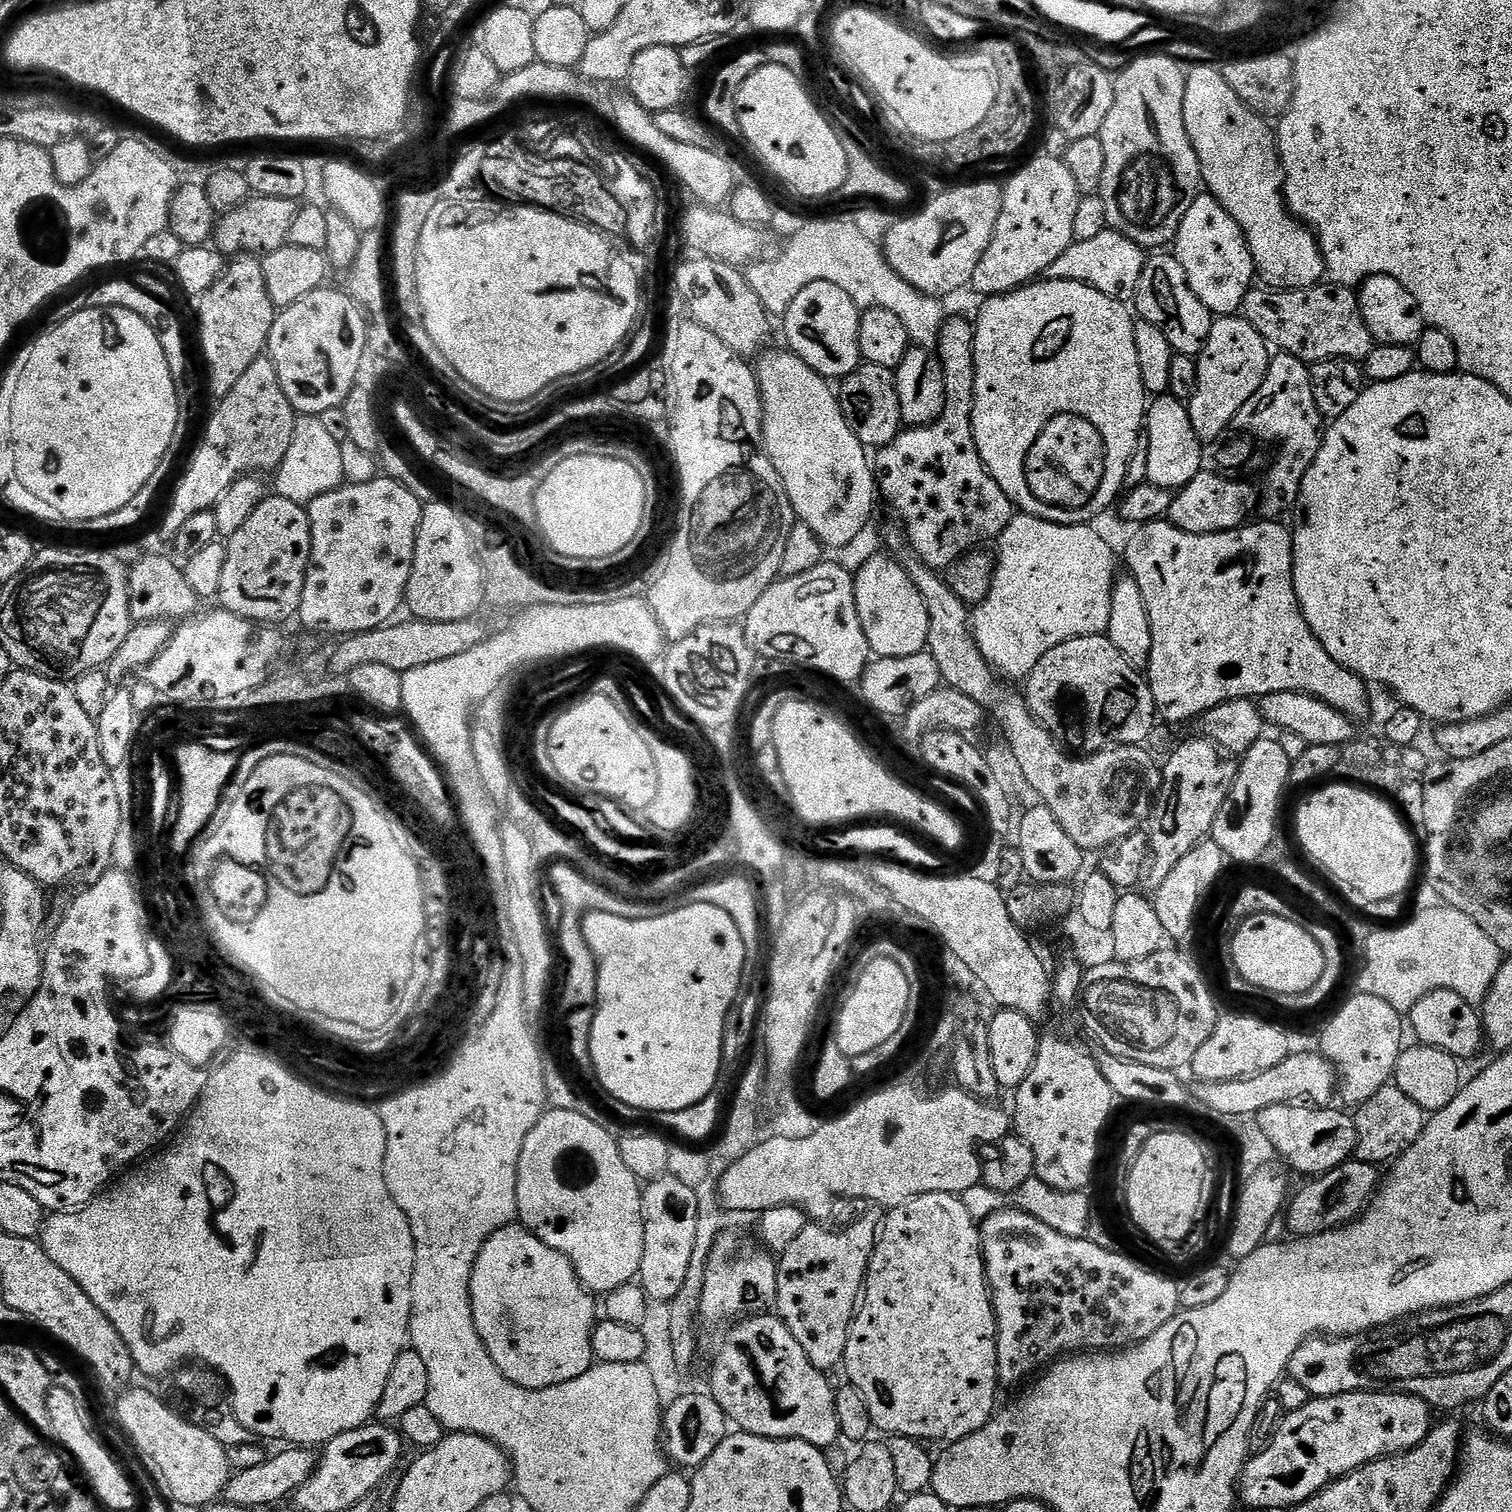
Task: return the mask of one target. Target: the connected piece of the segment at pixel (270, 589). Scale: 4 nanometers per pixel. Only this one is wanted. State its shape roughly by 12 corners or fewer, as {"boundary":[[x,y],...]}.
{"boundary":[[269,495],[227,537],[219,607],[261,626],[303,600],[305,505]]}

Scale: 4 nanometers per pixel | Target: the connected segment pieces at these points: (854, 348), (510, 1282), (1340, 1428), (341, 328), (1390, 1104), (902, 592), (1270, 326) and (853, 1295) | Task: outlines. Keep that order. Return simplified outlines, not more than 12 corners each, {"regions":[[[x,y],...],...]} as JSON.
{"regions":[[[814,282],[782,317],[791,355],[829,382],[861,367],[861,309]],[[498,1230],[478,1334],[510,1382],[592,1368],[597,1297],[566,1254]],[[1405,1392],[1287,1413],[1240,1475],[1248,1508],[1288,1508],[1434,1427]],[[325,286],[279,309],[267,359],[293,413],[356,387],[370,329]],[[1389,1082],[1355,1109],[1355,1159],[1384,1166],[1426,1113]],[[899,559],[854,573],[866,642],[877,657],[927,649],[926,602]],[[1351,287],[1253,290],[1242,315],[1305,362],[1363,362]],[[878,1224],[808,1227],[774,1312],[812,1365],[844,1363]]]}

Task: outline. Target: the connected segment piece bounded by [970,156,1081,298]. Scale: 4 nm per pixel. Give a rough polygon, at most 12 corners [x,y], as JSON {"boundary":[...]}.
{"boundary":[[1063,159],[1003,185],[971,291],[1043,277],[1074,243],[1080,198]]}

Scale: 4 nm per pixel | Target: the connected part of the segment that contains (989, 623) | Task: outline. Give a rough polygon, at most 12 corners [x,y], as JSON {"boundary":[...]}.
{"boundary":[[1013,515],[972,633],[1023,681],[1114,619],[1116,556],[1088,524]]}

